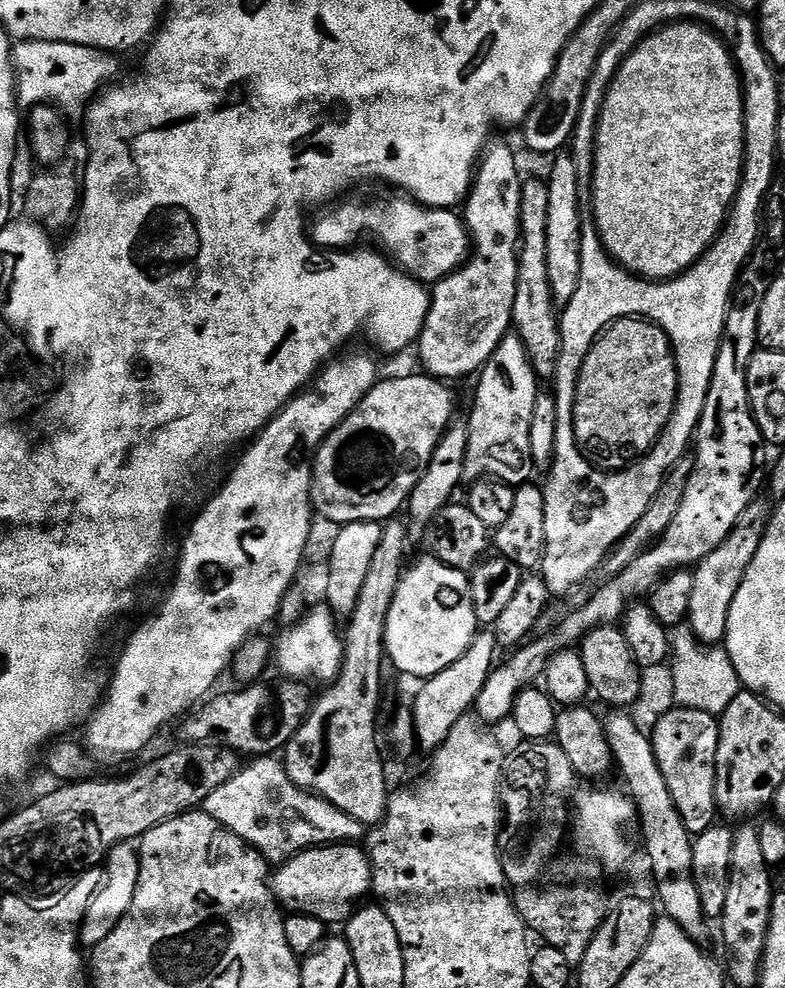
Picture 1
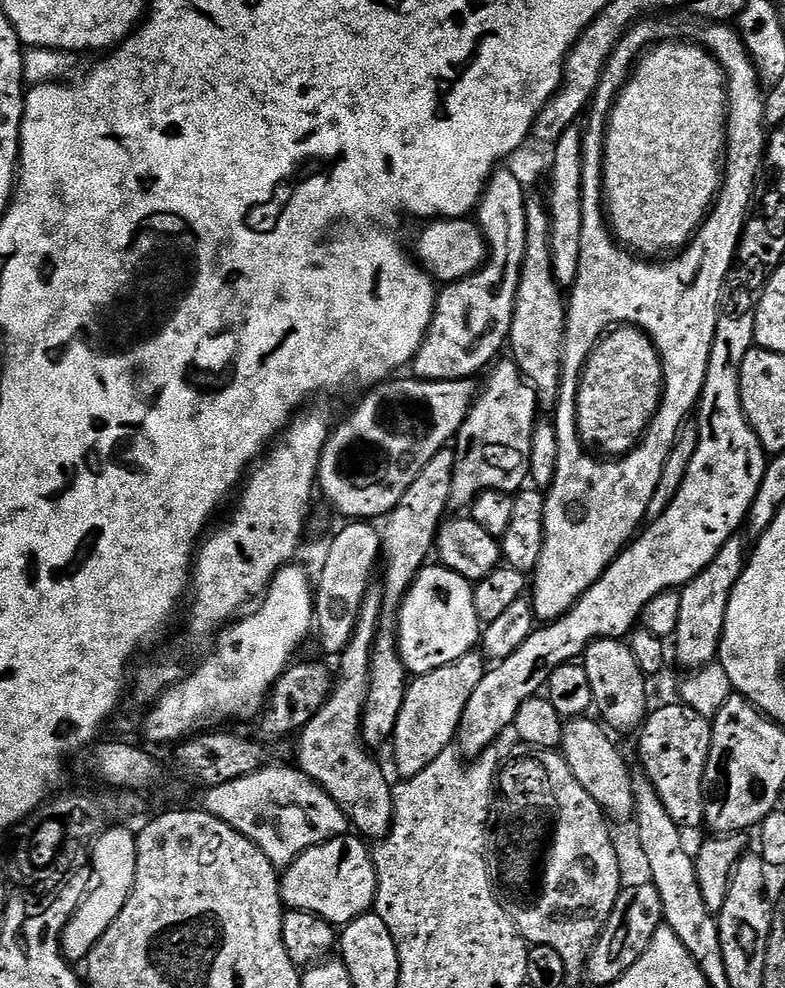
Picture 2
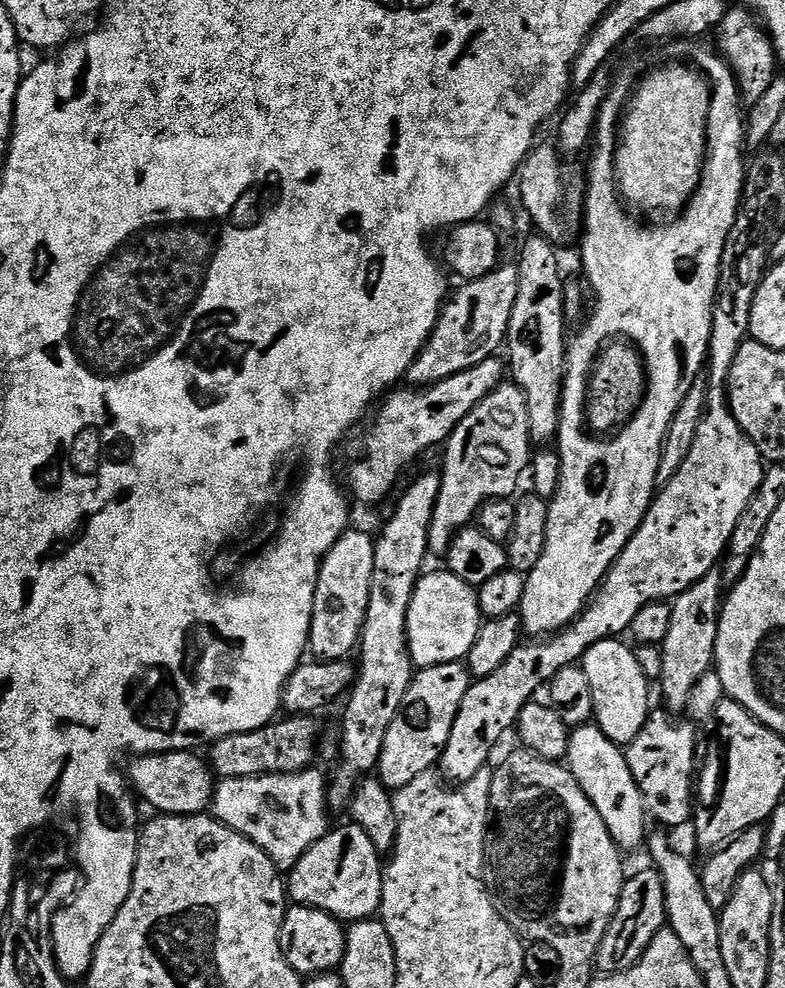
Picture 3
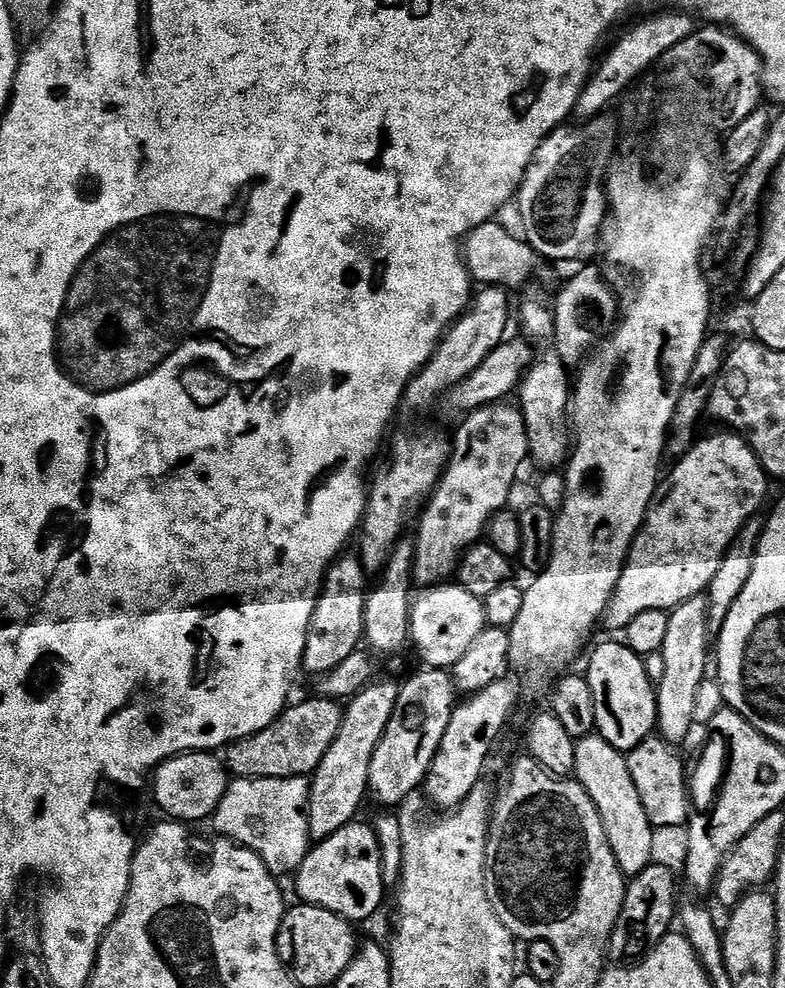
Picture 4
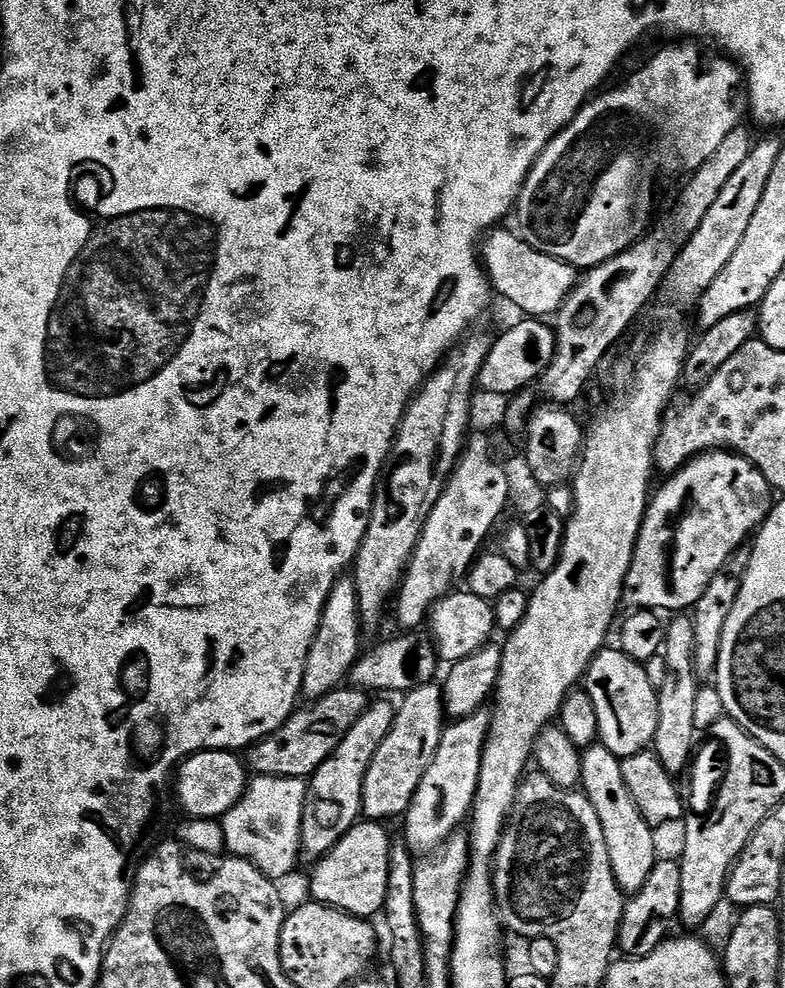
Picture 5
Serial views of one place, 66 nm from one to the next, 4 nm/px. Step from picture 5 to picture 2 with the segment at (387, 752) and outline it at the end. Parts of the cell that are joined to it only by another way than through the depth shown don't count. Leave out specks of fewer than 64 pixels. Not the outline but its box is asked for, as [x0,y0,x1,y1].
[390,650,485,777]

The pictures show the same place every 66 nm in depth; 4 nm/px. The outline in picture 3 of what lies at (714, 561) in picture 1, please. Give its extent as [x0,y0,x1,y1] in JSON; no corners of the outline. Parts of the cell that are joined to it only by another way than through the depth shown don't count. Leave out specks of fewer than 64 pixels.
[658,570,725,714]

